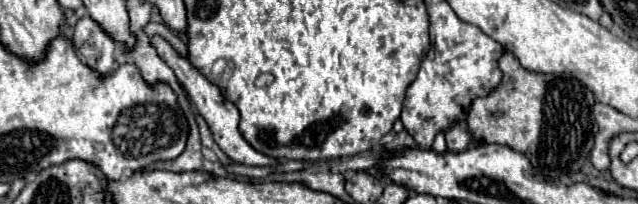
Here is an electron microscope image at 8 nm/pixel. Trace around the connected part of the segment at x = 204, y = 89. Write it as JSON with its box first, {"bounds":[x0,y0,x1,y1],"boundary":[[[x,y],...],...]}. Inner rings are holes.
{"bounds":[151,35,279,167],"boundary":[[[157,35],[157,37],[151,37],[151,43],[155,45],[157,53],[165,59],[165,63],[175,71],[177,79],[183,83],[183,87],[187,89],[187,93],[189,93],[191,101],[195,103],[197,111],[199,111],[201,117],[207,121],[207,125],[209,125],[209,129],[211,129],[211,133],[213,133],[215,143],[221,147],[221,151],[223,151],[227,157],[231,157],[235,163],[255,165],[255,167],[275,167],[275,165],[279,163],[279,161],[273,159],[273,157],[267,157],[267,155],[255,151],[255,149],[243,139],[243,135],[239,133],[239,111],[237,111],[237,107],[235,107],[233,103],[229,103],[213,83],[209,83],[185,57],[179,57],[177,51],[175,51],[163,37],[159,37],[159,35]]]}

